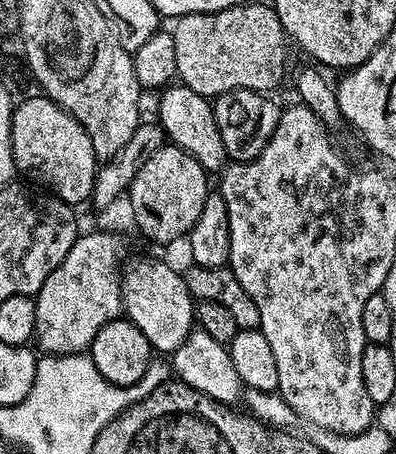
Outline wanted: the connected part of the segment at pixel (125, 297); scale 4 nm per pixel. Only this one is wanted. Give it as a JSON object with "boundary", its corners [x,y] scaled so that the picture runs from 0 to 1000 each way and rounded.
{"boundary":[[[338,577],[323,586],[308,604],[308,678],[316,698],[343,714],[354,731],[364,731],[381,773],[399,778],[402,771],[409,778],[402,782],[409,784],[437,782],[439,771],[465,758],[465,749],[495,718],[495,659],[480,650],[467,610],[457,601],[447,604],[419,577]]]}

